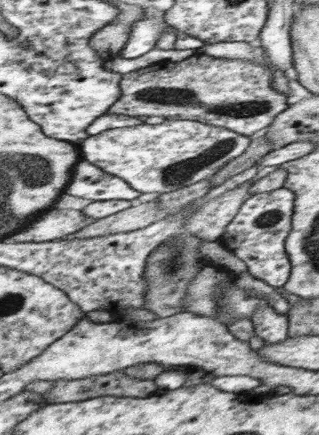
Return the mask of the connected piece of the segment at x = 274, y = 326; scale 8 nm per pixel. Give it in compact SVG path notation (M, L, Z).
M271 307L257 311L251 320L253 320L256 335L264 340L265 344L282 343L289 339L290 318Z

